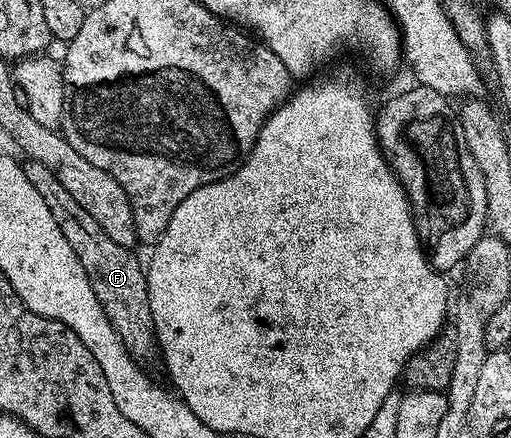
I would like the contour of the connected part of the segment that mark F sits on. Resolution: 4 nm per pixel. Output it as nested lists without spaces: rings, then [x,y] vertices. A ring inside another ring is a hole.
[[[27,161],[22,171],[24,176],[28,176],[28,184],[40,192],[44,204],[48,204],[48,212],[52,212],[52,220],[56,220],[60,232],[64,232],[64,240],[68,240],[72,252],[76,252],[92,284],[92,292],[96,292],[96,300],[100,300],[100,308],[104,308],[104,316],[108,316],[112,328],[116,328],[116,336],[120,336],[126,351],[143,368],[159,365],[158,337],[154,335],[143,259],[141,262],[131,247],[121,246],[116,244],[116,240],[111,240],[104,228],[100,228],[100,224],[96,224],[96,220],[92,220],[92,216],[88,216],[80,204],[76,204],[68,188],[64,188],[64,184],[60,184],[60,180],[56,180],[56,176],[44,168],[44,164]]]

